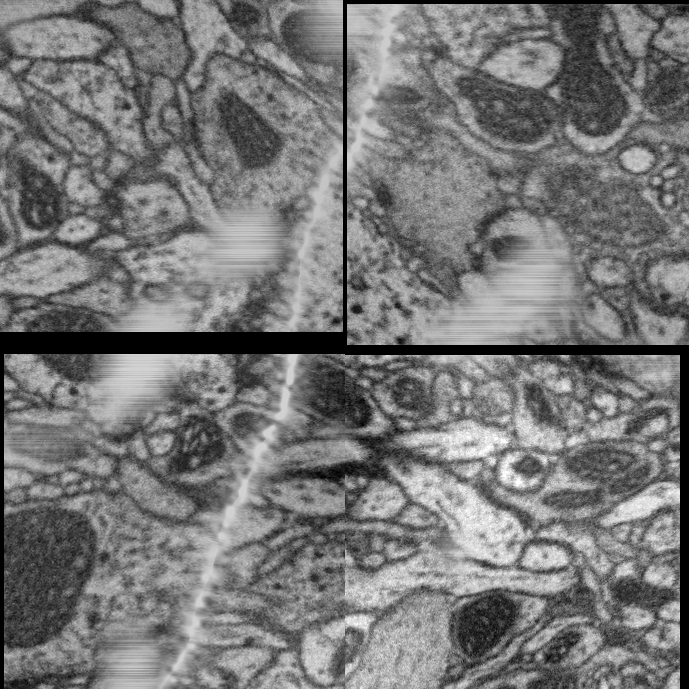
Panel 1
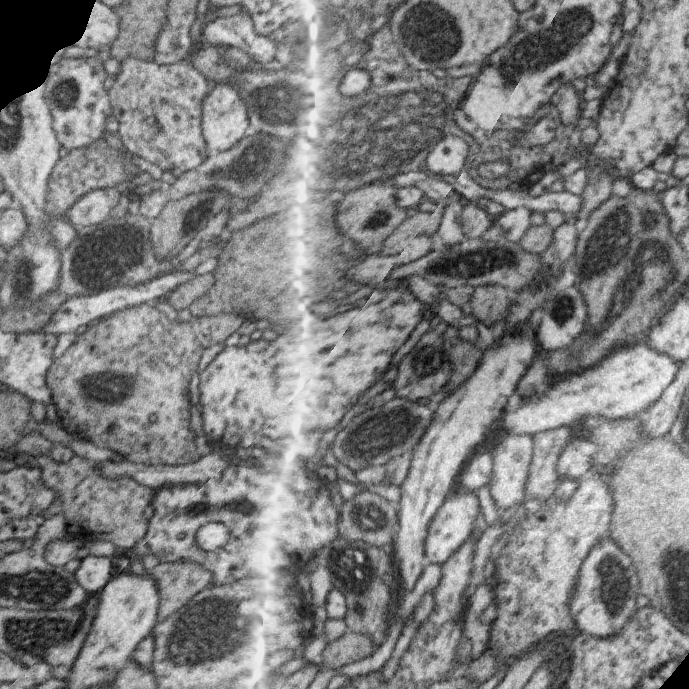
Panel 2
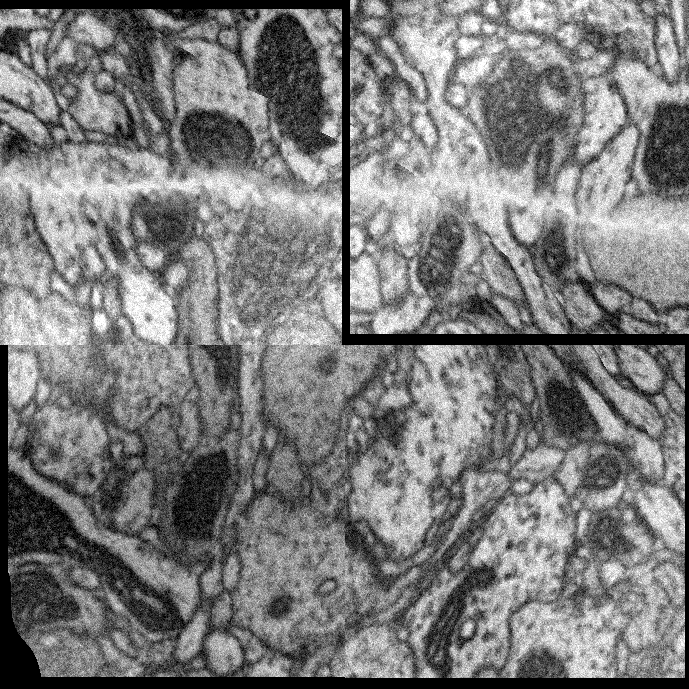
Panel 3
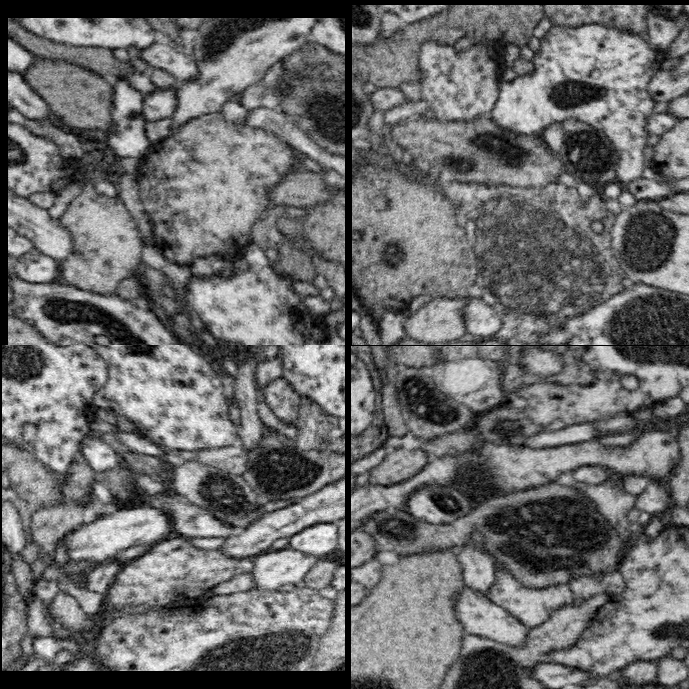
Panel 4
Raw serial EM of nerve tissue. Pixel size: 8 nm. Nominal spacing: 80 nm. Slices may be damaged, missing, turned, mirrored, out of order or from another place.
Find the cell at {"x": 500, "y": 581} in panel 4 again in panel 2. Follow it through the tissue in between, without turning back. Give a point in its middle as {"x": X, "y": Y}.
{"x": 681, "y": 329}

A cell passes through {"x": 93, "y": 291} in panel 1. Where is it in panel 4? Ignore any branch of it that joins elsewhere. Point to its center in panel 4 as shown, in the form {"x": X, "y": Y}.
{"x": 17, "y": 339}

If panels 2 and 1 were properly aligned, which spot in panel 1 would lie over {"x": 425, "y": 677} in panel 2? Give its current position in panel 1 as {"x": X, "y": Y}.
{"x": 158, "y": 571}

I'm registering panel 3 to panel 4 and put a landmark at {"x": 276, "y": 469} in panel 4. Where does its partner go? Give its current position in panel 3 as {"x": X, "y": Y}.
{"x": 566, "y": 424}

